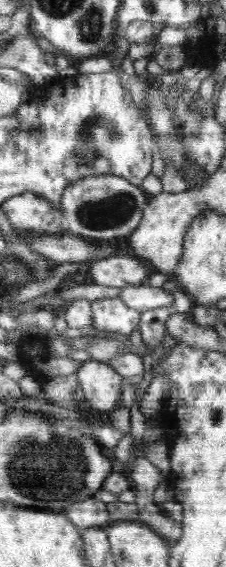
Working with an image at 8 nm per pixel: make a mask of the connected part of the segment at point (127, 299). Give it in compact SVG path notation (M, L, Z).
M138 284L130 285L120 289L119 297L122 298L126 306L139 312L169 307L172 309L174 303L174 293L165 290L164 287L152 287Z

